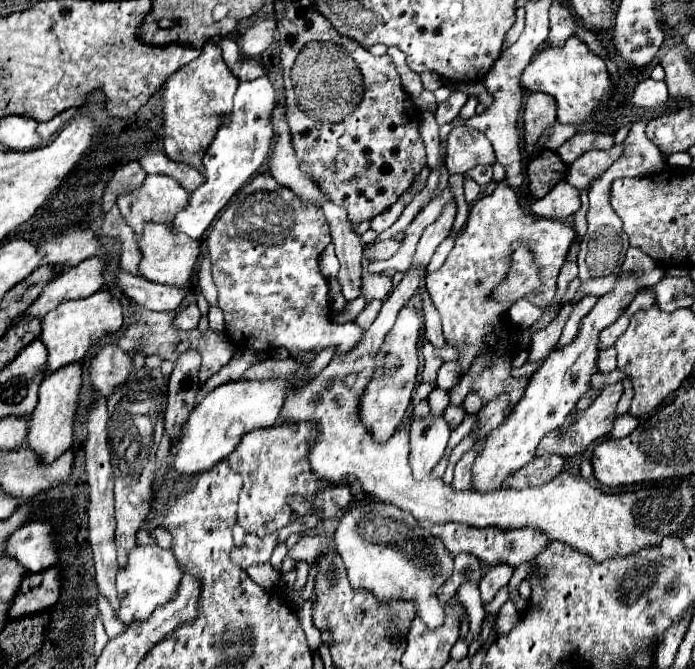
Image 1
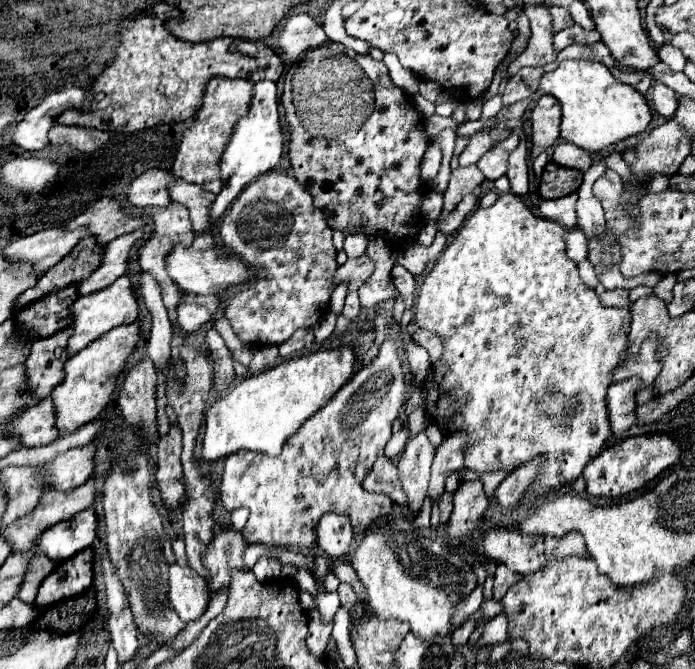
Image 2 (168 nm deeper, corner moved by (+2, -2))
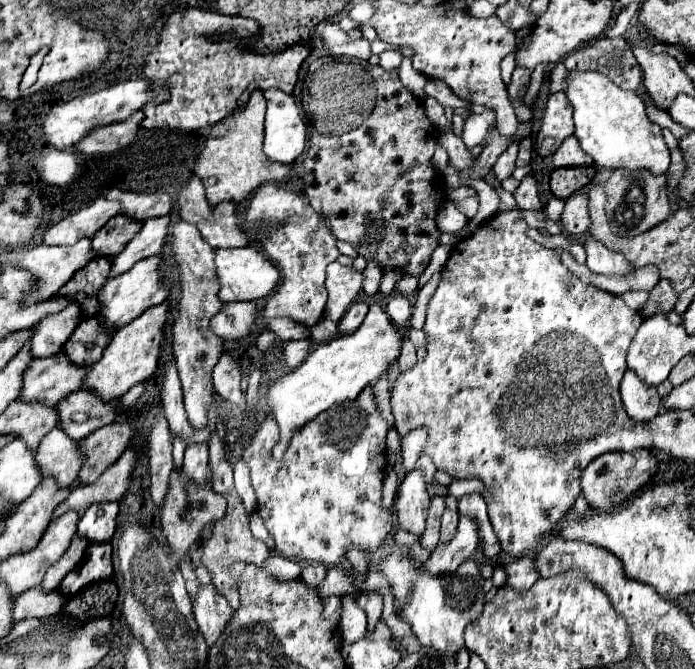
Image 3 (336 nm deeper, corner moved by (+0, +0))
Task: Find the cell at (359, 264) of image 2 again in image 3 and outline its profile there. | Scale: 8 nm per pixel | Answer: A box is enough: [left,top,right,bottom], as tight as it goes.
[324,262,362,324]

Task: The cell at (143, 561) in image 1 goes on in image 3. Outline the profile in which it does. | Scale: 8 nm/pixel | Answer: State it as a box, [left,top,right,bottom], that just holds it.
[194,586,234,644]

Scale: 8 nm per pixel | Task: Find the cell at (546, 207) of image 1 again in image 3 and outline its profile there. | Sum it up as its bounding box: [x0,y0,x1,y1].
[560,190,590,236]

